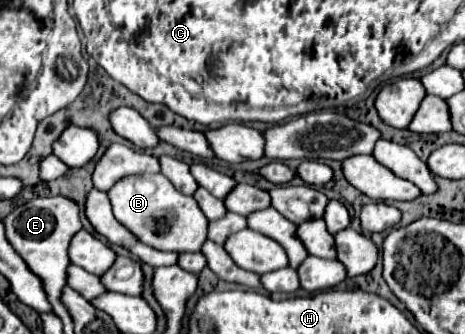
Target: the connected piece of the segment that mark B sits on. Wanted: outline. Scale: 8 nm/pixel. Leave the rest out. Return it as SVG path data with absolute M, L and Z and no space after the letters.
M128 175L106 193L112 205L114 217L128 229L140 243L160 249L160 251L176 251L176 253L196 253L206 241L208 219L200 211L194 197L182 195L174 189L174 185L162 175Z

